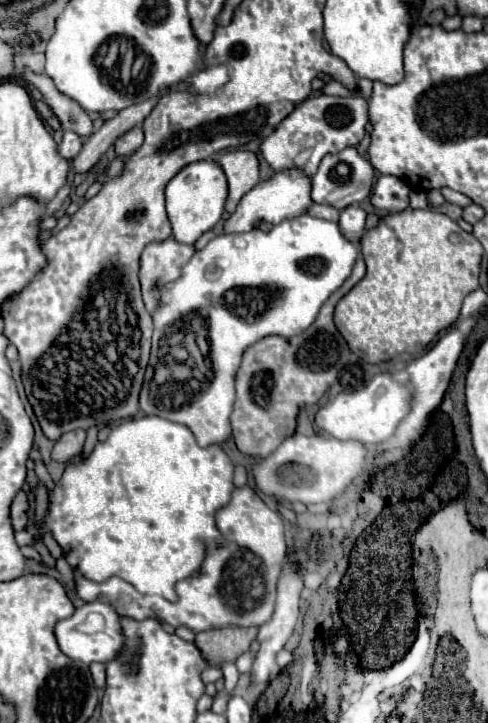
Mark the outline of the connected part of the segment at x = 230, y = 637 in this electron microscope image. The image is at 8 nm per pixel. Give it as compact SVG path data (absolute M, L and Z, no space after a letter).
M231 627L225 631L203 631L197 633L195 637L195 645L201 651L201 657L221 669L223 663L235 663L237 655L243 655L251 641L257 635L257 627L249 627L249 629L239 629L239 627Z

